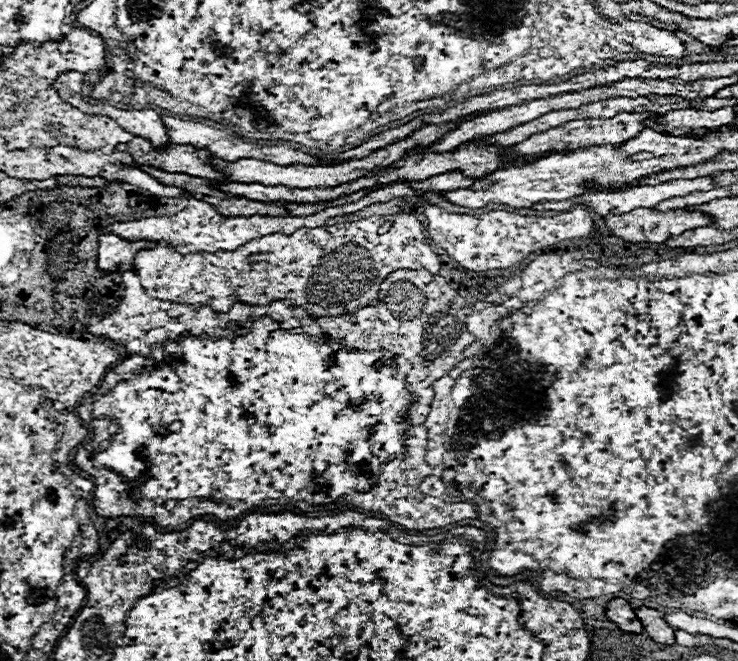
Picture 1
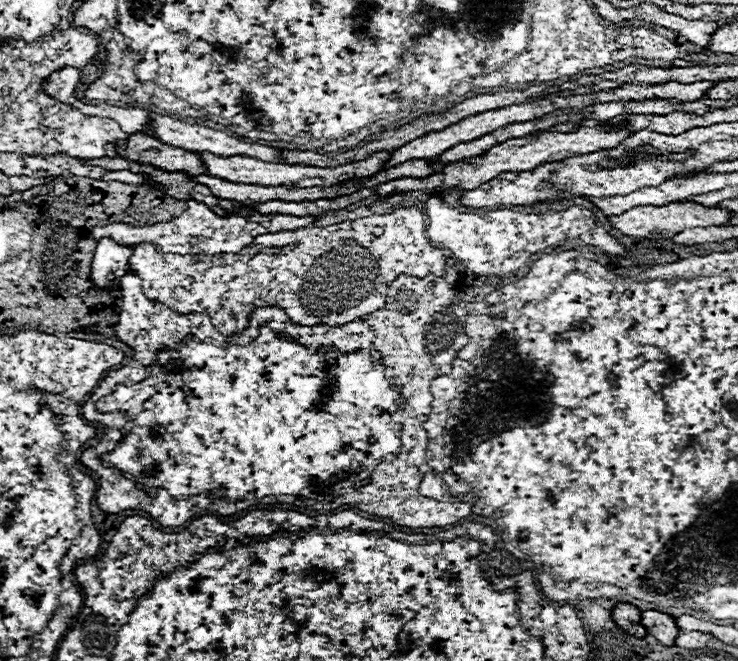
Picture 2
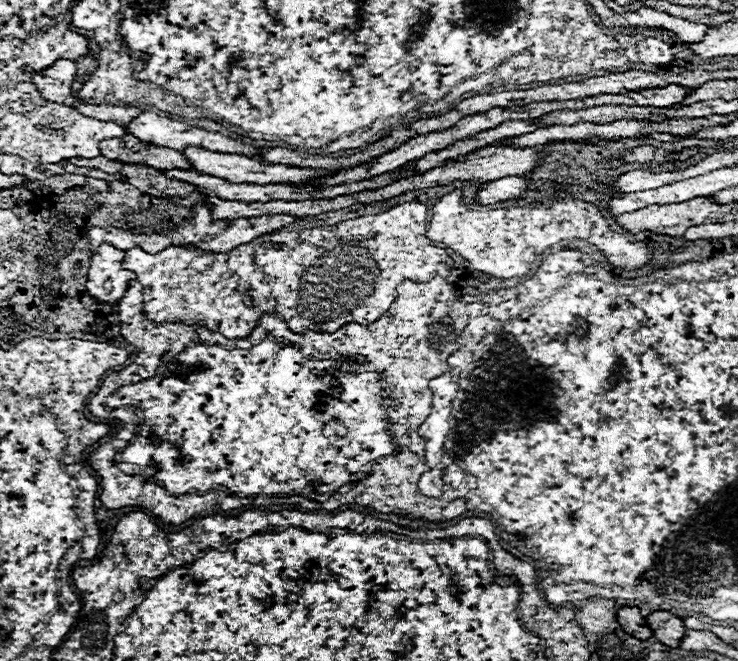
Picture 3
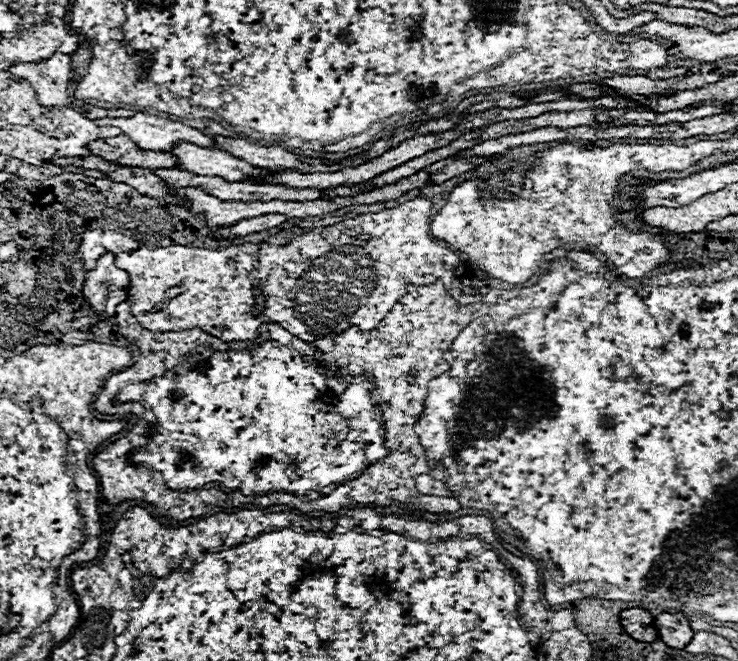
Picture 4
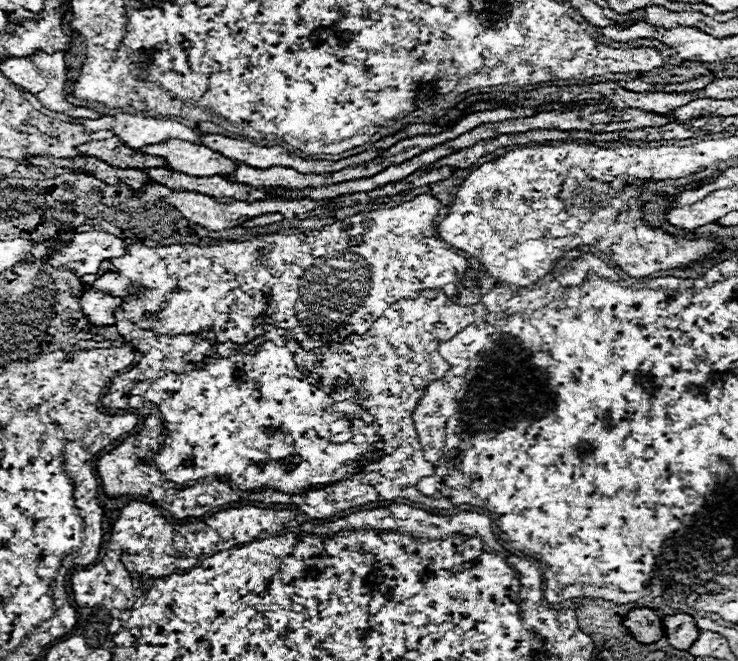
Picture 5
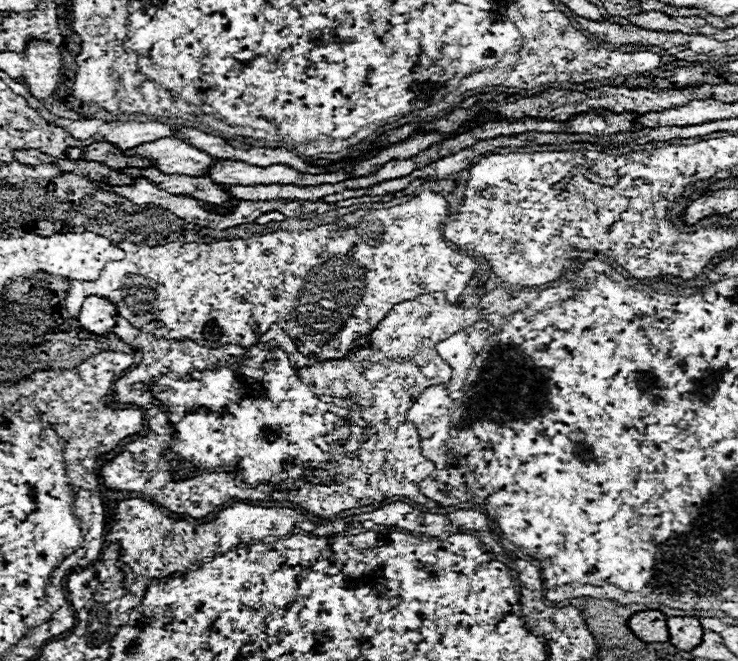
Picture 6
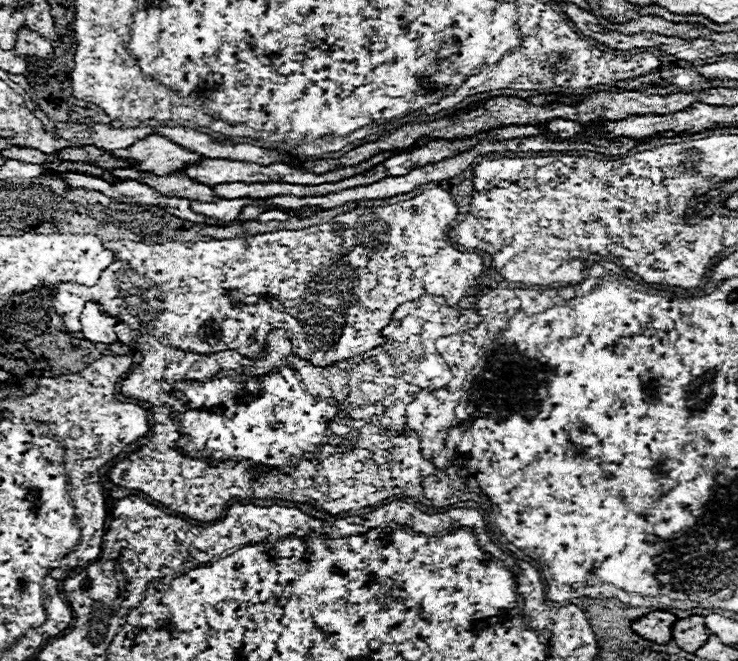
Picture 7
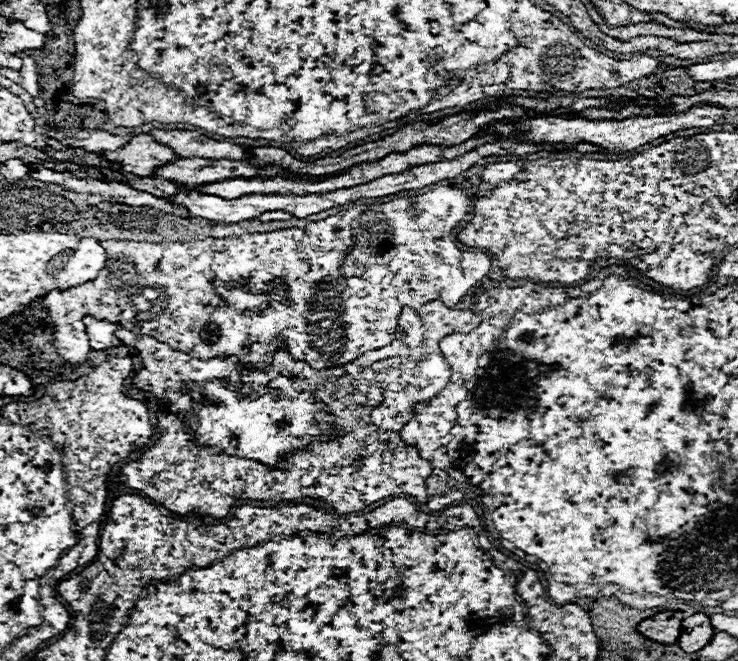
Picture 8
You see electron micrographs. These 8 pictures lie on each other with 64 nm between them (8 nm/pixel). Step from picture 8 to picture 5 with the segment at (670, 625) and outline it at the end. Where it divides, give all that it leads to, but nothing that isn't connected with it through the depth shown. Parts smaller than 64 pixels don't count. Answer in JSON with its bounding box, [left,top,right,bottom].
[624,608,666,642]

